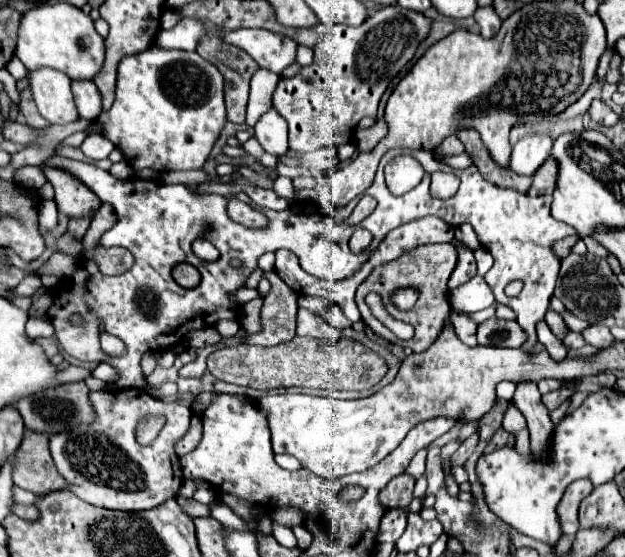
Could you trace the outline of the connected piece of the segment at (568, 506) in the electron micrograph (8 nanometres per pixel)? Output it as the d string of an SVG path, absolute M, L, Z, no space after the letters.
M588 479L574 481L566 489L560 505L556 507L556 513L558 513L560 527L562 527L564 535L574 535L578 531L578 507L580 507L582 499L592 493L592 489L594 489L594 485Z

